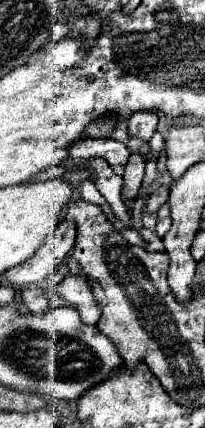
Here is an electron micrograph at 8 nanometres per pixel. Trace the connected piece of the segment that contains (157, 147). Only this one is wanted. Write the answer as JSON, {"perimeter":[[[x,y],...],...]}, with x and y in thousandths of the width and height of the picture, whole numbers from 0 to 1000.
{"perimeter":[[[761,306],[751,315],[741,315],[741,325],[722,329],[722,339],[732,339],[732,353],[722,353],[722,367],[741,367],[751,376],[780,367],[780,357],[800,353],[800,325],[790,325],[790,315]]]}

